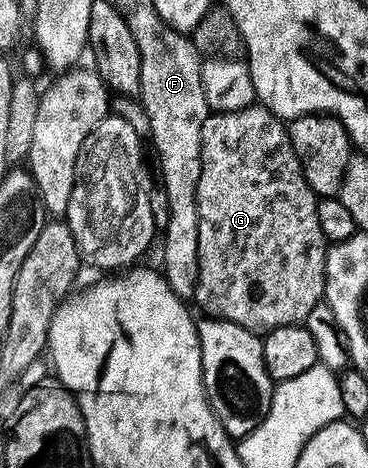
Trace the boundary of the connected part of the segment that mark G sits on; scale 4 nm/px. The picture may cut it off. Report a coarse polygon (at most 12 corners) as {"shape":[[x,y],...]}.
{"shape":[[261,104],[204,124],[205,317],[323,305],[320,199]]}

